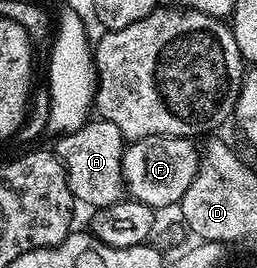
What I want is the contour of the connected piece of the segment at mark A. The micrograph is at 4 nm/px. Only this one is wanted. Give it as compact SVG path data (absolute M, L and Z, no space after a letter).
M89 119L85 125L78 130L71 131L69 134L63 134L56 138L57 149L55 156L61 160L61 166L65 169L69 190L73 193L74 202L81 201L93 209L102 209L108 205L114 205L116 201L122 200L126 196L125 180L121 174L121 160L125 154L126 138L122 137L119 127L115 123L103 121L100 119Z

